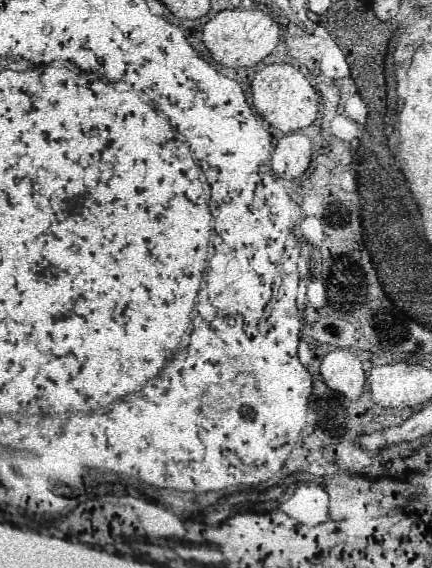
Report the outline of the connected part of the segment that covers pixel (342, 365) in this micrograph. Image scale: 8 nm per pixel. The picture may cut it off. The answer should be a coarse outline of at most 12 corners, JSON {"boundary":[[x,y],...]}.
{"boundary":[[355,352],[325,354],[321,376],[329,388],[357,400],[365,370]]}

